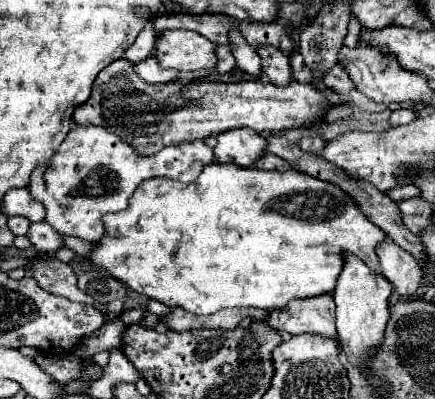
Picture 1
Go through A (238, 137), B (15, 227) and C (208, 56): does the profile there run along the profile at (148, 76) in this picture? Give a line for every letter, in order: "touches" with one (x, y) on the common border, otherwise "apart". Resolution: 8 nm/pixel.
A: apart
B: apart
C: touches (163, 67)

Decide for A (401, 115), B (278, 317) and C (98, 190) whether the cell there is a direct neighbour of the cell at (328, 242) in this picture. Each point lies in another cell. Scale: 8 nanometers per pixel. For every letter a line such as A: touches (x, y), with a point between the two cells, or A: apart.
A: apart
B: touches (301, 297)
C: touches (138, 187)

